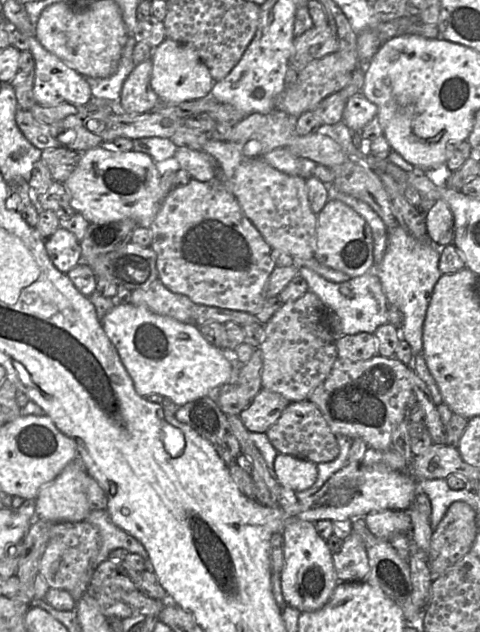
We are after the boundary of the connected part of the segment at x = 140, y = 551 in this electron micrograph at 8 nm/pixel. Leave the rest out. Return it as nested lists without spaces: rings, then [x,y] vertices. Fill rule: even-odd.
[[[92,510],[85,521],[93,525],[101,537],[101,547],[95,561],[95,569],[101,562],[108,559],[112,550],[119,548],[140,555],[146,561],[147,568],[152,569],[144,546],[135,537],[116,526],[106,510]]]

